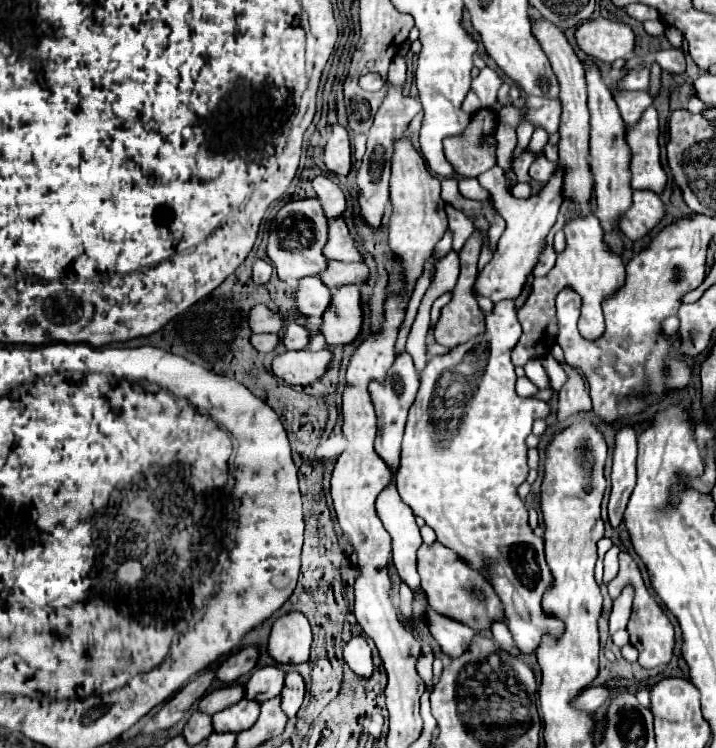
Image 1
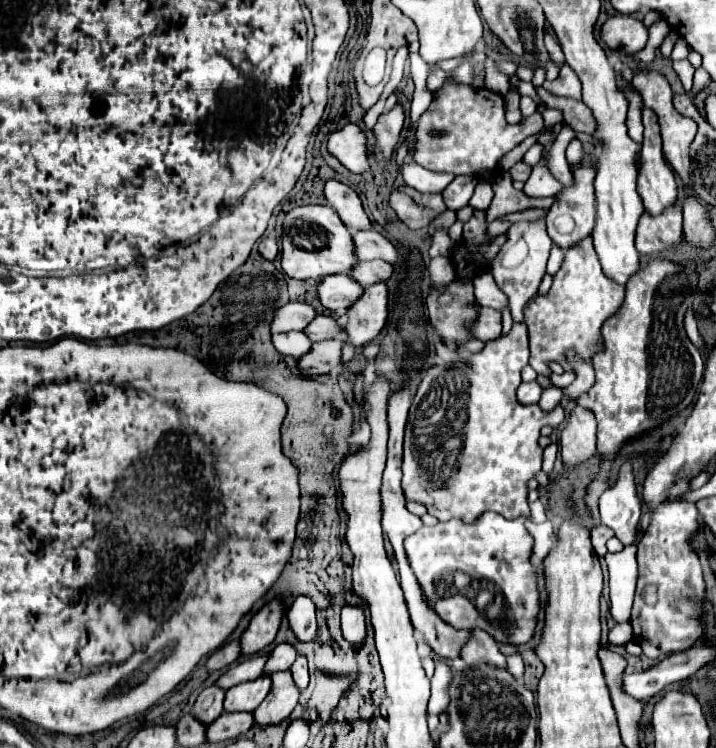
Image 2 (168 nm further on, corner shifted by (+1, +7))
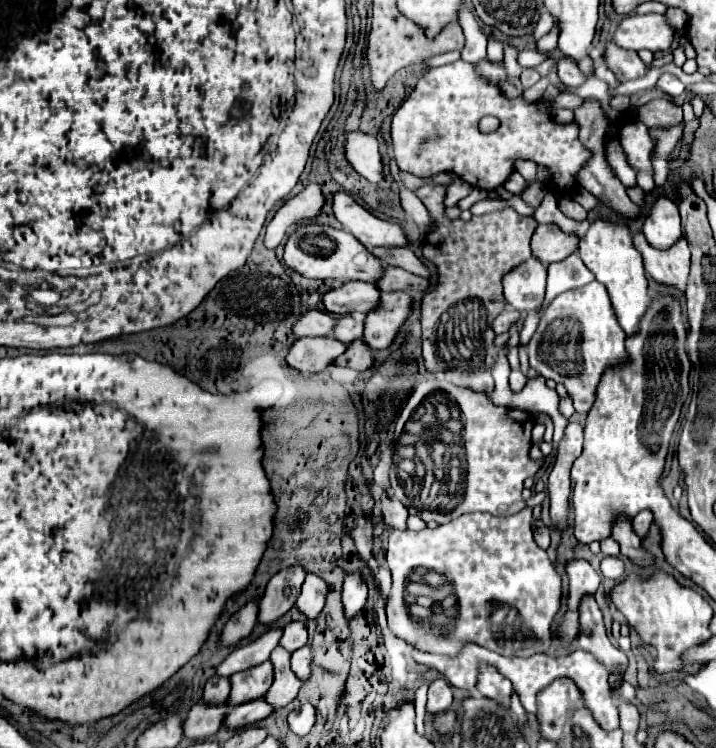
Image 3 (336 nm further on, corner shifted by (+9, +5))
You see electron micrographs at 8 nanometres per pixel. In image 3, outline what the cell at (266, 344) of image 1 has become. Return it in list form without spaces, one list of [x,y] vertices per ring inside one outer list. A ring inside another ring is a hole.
[[[300,337],[290,345],[286,363],[302,373],[320,373],[344,351],[346,345],[330,337]]]

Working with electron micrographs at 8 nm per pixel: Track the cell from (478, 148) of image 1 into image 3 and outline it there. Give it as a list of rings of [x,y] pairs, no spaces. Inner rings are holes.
[[[458,59],[456,63],[430,69],[408,95],[408,99],[400,105],[392,119],[392,149],[396,163],[402,171],[408,171],[418,177],[430,177],[436,173],[456,173],[462,181],[472,187],[492,191],[500,187],[510,173],[514,171],[514,161],[518,157],[532,159],[538,165],[546,165],[550,169],[552,181],[550,187],[556,191],[570,191],[576,185],[576,175],[580,167],[586,163],[590,153],[578,141],[576,123],[558,125],[552,117],[542,115],[534,103],[526,103],[518,99],[506,99],[498,87],[490,85],[482,77],[476,75],[474,65]],[[486,115],[494,115],[500,119],[500,127],[494,133],[482,133],[478,129],[478,121]]]

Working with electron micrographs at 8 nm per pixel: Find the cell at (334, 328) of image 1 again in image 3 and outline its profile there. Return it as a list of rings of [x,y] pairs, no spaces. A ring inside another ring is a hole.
[[[406,291],[380,293],[380,307],[370,311],[364,319],[364,337],[372,349],[388,349],[398,327],[410,313],[410,295]]]

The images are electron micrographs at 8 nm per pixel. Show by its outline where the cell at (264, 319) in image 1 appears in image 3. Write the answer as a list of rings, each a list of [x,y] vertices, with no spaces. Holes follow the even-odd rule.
[[[304,309],[300,317],[292,323],[290,331],[296,337],[306,335],[330,335],[330,329],[334,325],[334,317],[330,313],[322,313],[316,309]]]

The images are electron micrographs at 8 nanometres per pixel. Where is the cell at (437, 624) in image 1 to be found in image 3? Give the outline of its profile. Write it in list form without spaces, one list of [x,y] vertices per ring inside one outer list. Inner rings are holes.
[[[480,667],[480,669],[482,669],[480,679],[476,683],[478,691],[486,697],[492,697],[492,699],[508,705],[512,683],[508,683],[508,679],[504,679],[504,675],[500,675],[500,671],[496,671],[496,667]]]

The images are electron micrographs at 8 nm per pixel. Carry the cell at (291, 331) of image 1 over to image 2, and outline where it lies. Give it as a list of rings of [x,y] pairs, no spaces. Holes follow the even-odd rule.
[[[318,315],[316,321],[312,321],[312,325],[308,325],[308,329],[304,329],[308,333],[308,337],[312,337],[312,341],[324,341],[330,339],[336,333],[344,333],[344,327],[326,315]]]

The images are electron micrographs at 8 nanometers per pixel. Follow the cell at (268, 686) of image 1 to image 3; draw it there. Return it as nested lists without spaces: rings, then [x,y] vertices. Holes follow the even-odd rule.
[[[300,621],[288,623],[284,627],[284,633],[282,633],[278,645],[284,647],[286,651],[290,651],[290,653],[294,653],[296,649],[304,647],[306,645],[306,627],[304,627],[304,623],[300,623]]]

